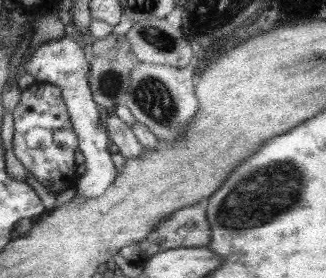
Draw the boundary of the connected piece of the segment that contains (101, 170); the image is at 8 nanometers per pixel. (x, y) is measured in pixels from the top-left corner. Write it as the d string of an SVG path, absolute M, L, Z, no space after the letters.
M64 37L61 40L50 40L46 44L41 44L36 47L33 55L27 56L27 58L26 62L22 62L27 79L50 84L61 90L61 97L78 141L77 150L83 154L83 164L86 168L76 180L74 194L78 197L86 197L86 199L102 195L106 187L115 180L117 171L110 161L111 154L108 152L110 140L104 125L98 121L98 109L92 100L88 81L86 81L89 62L87 48L82 47L80 42L76 42L71 37Z

